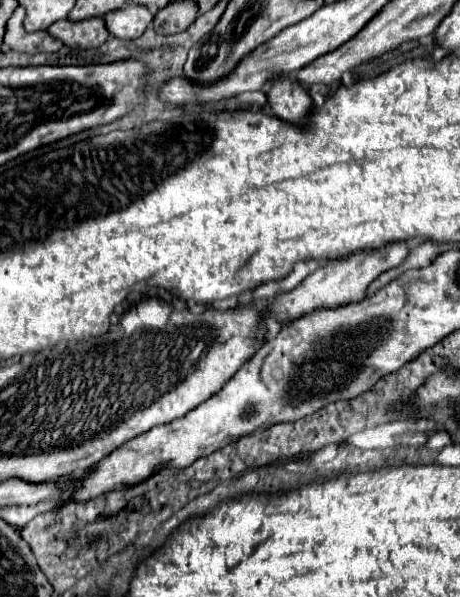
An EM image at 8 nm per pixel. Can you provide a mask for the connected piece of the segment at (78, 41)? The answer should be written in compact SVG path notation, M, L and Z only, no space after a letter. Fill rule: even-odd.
M99 17L77 21L77 23L71 23L69 19L61 19L61 21L55 21L47 31L49 35L53 35L55 39L63 41L67 47L73 47L73 49L101 47L109 37L109 31L103 19Z

